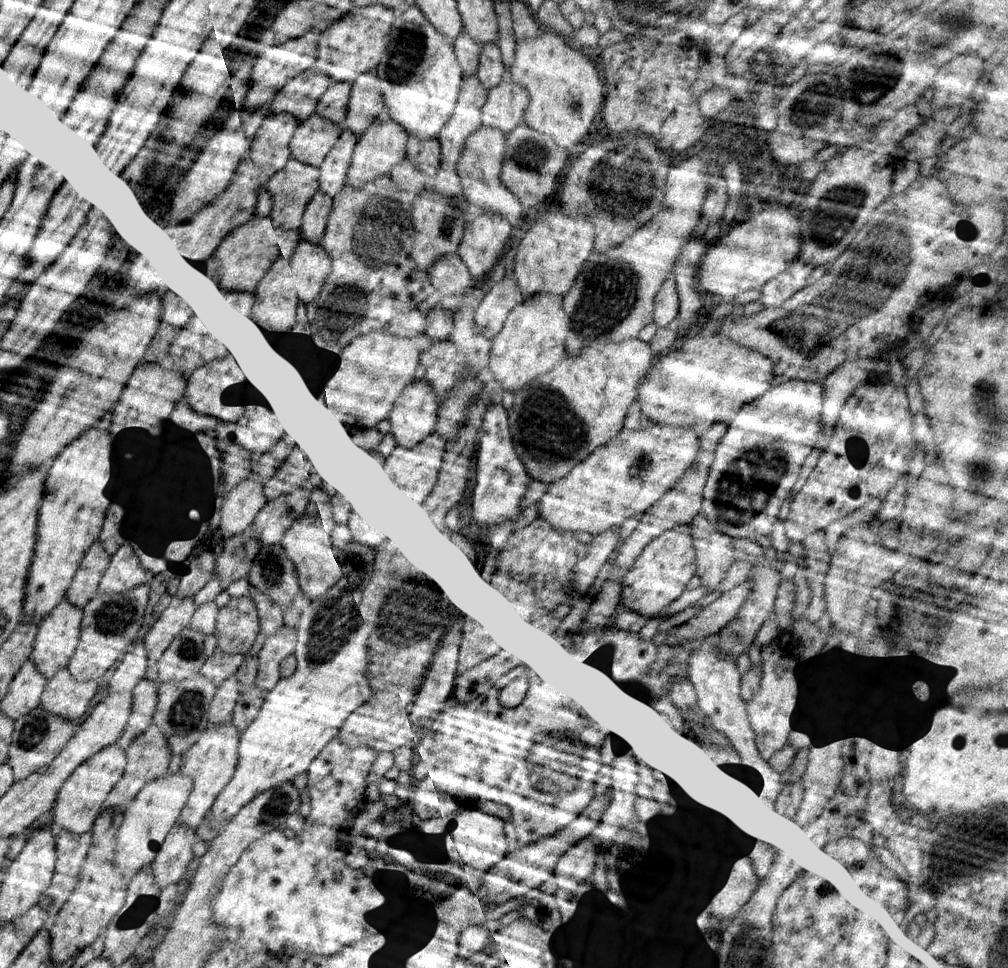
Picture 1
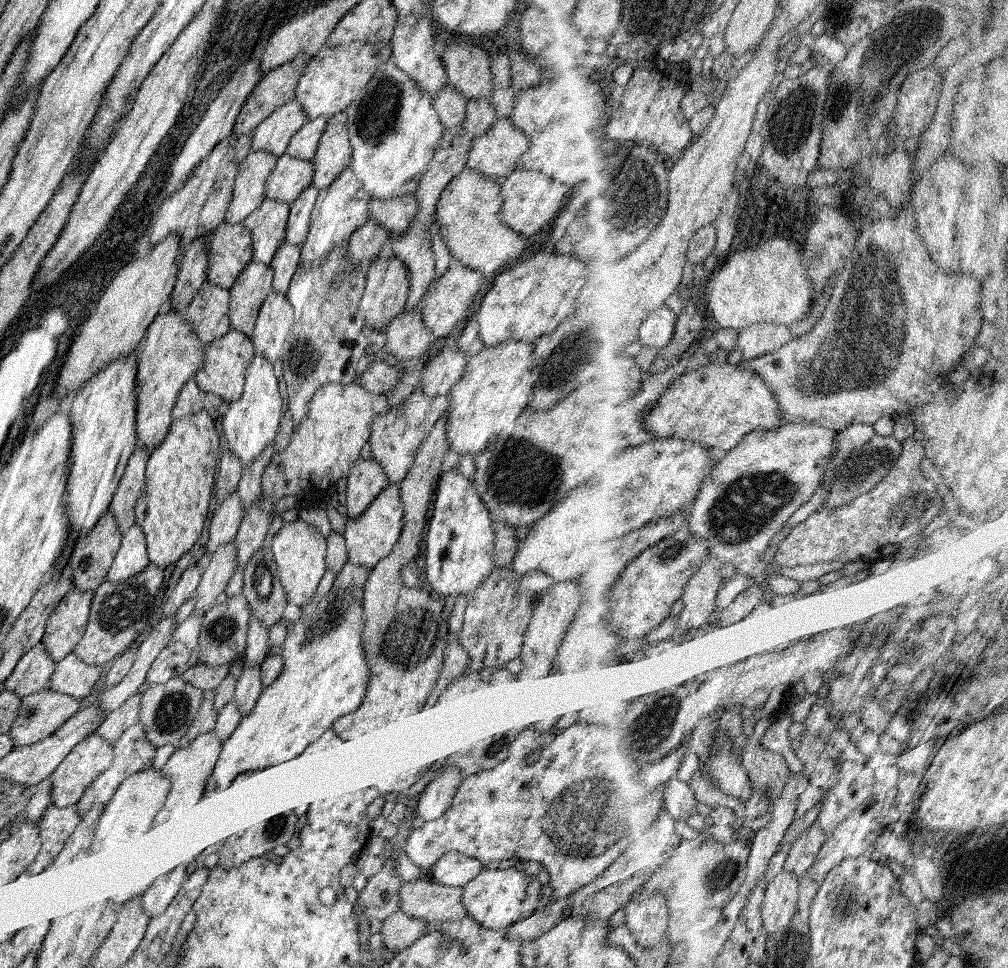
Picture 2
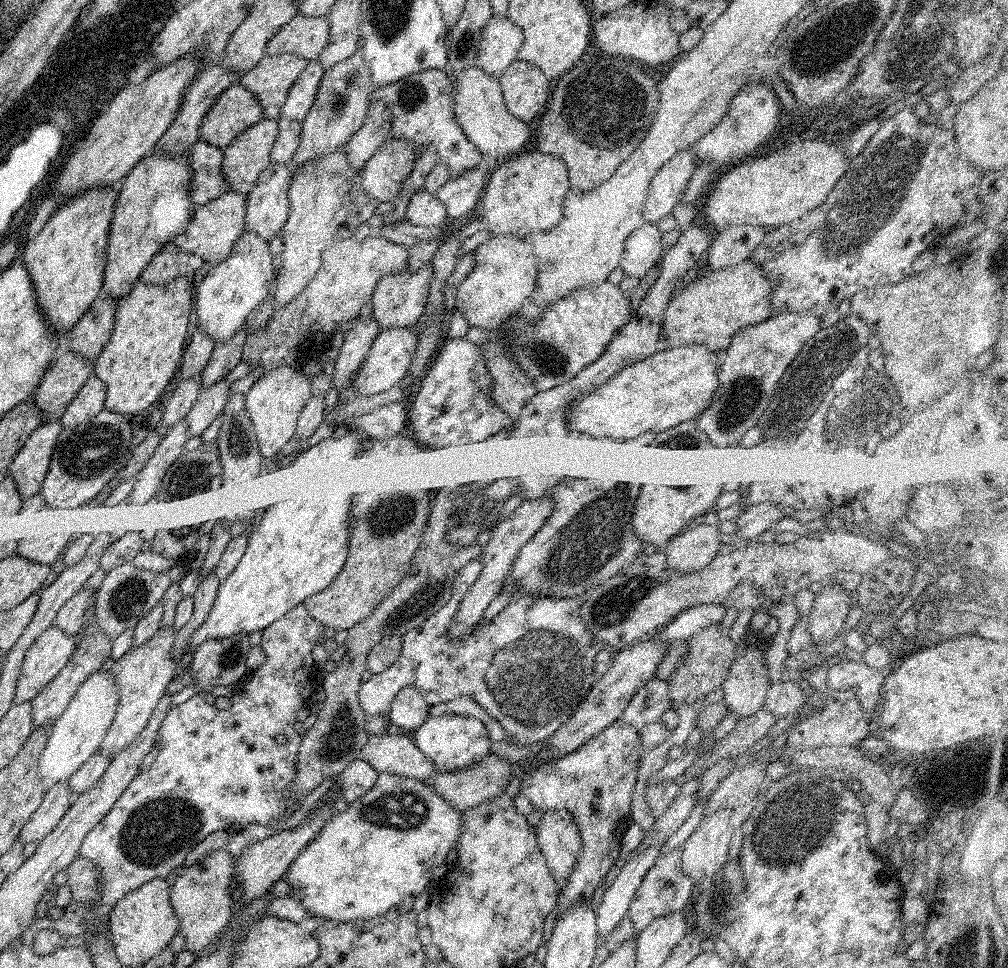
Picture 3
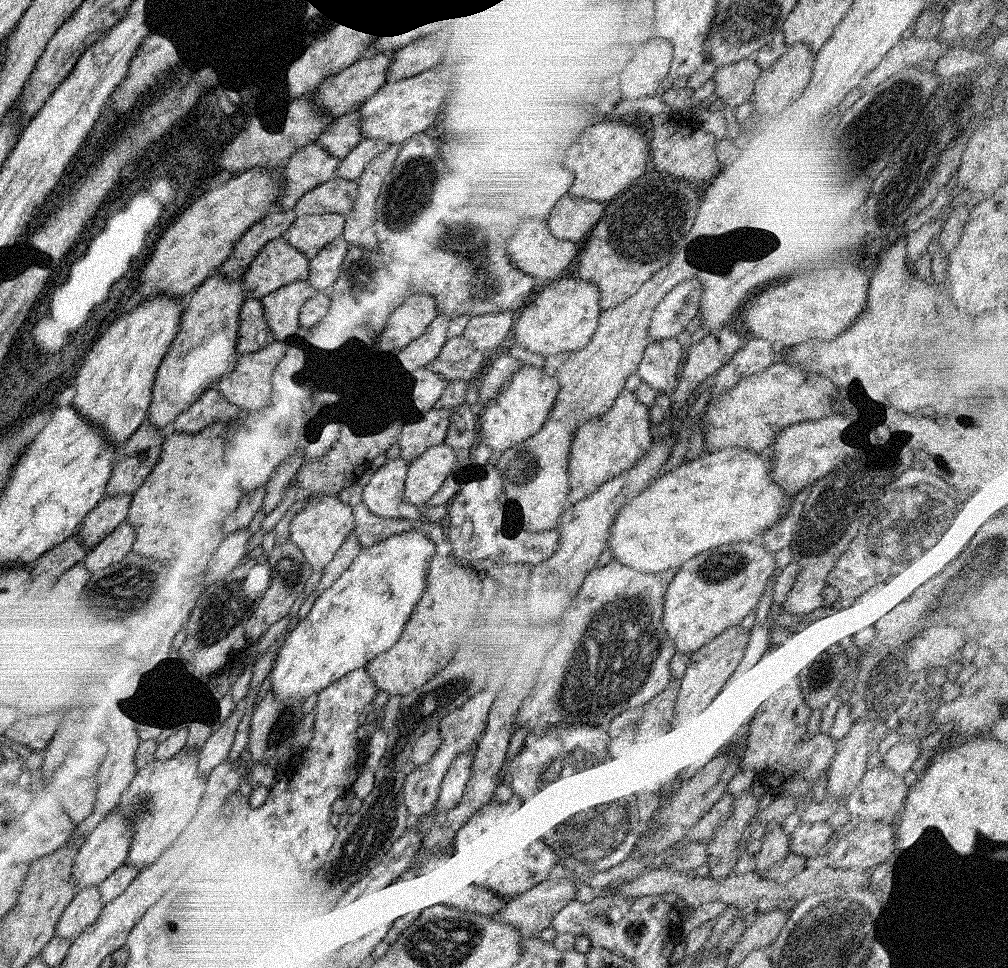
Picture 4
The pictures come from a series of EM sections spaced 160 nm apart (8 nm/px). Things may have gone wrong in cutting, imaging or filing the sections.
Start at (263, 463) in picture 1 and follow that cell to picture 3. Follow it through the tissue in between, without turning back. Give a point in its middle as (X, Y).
(226, 357)

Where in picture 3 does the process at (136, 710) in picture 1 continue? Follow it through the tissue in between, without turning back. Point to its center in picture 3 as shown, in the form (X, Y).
(71, 618)

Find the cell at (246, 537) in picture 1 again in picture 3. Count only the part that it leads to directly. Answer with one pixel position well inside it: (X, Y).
(148, 484)

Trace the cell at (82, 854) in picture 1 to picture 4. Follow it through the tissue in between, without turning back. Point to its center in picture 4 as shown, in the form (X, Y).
(50, 829)

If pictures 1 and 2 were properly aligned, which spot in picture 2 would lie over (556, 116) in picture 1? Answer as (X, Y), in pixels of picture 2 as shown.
(551, 146)

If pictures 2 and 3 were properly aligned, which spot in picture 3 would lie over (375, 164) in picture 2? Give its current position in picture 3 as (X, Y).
(384, 32)

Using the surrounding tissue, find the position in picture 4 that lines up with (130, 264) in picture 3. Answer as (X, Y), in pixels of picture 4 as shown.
(165, 414)

